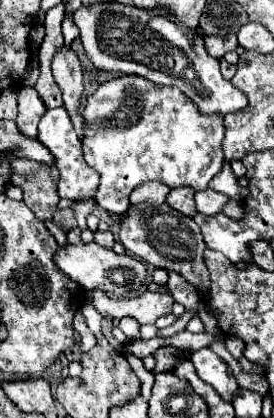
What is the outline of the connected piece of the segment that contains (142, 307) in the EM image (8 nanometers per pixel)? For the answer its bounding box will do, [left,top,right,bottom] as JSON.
[88,291,174,325]

